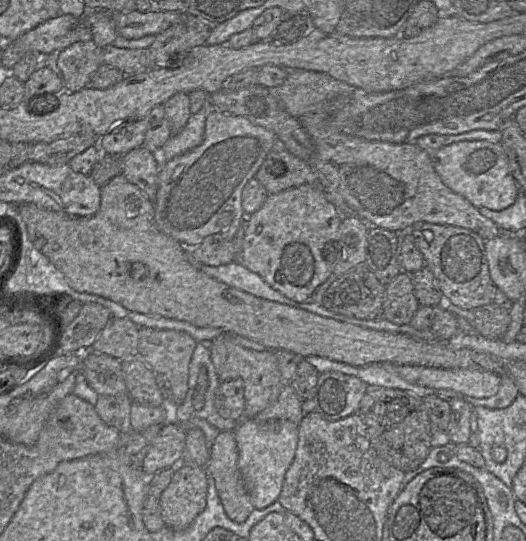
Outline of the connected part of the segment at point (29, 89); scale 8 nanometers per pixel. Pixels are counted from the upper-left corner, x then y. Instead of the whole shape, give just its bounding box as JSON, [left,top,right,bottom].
[23,65,64,106]

